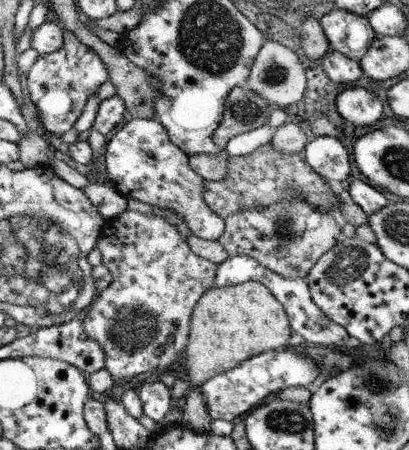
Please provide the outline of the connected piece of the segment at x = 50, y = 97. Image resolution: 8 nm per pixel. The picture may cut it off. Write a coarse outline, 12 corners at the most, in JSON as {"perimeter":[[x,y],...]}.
{"perimeter":[[63,28],[27,73],[43,134],[73,129],[109,80],[100,54]]}

